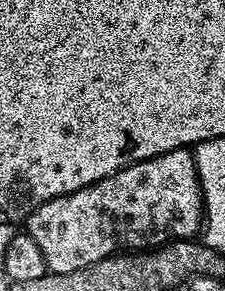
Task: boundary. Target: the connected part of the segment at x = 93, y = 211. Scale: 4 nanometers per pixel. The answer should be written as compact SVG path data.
M177 149L147 161L137 161L116 171L116 175L108 175L88 187L80 187L80 191L46 201L26 218L24 229L32 235L32 239L36 239L49 272L71 273L123 251L145 251L164 245L171 239L197 238L203 225L202 188L194 154L190 149Z

